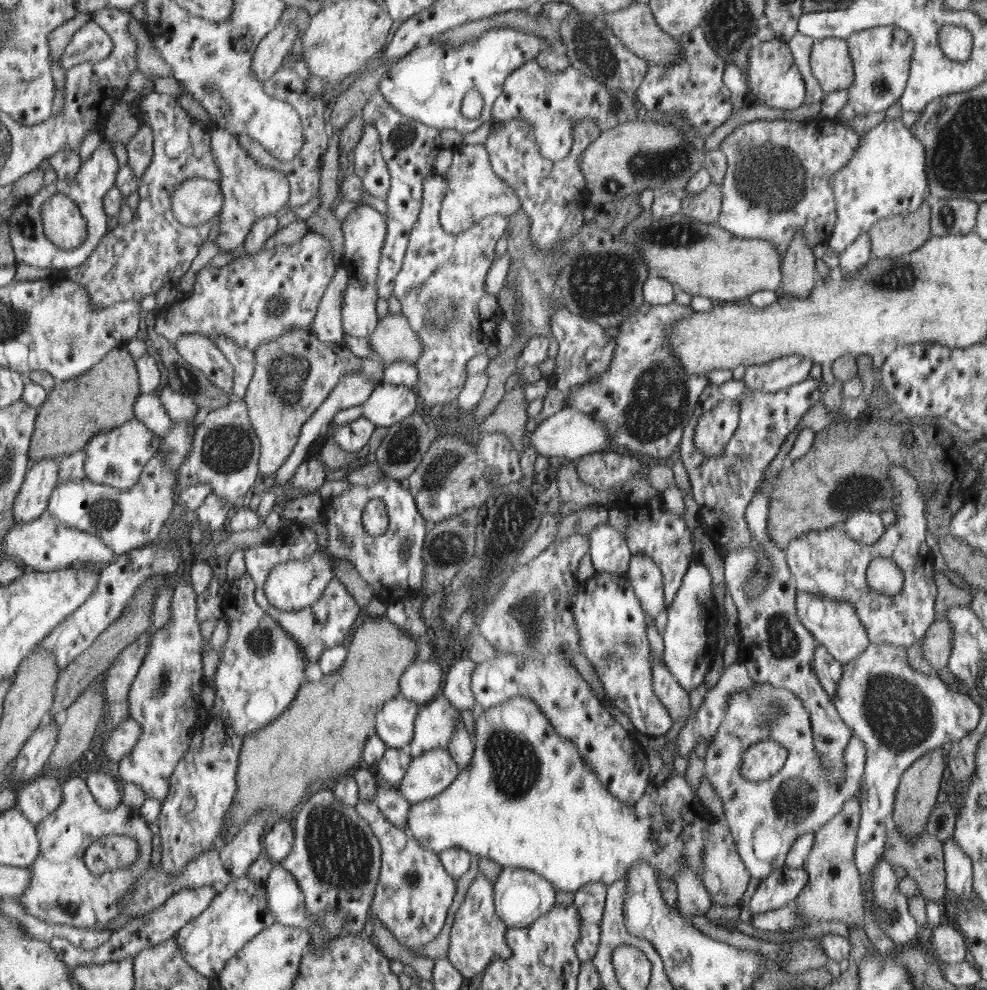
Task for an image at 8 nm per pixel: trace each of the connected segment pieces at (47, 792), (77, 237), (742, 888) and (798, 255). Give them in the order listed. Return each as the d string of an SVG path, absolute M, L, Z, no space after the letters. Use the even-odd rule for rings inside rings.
M48 773L17 789L16 807L38 824L50 817L63 801L63 786Z
M54 194L39 211L45 236L63 250L73 250L86 241L87 224L74 200L66 194Z
M727 821L711 822L705 845L702 882L706 887L706 891L710 894L712 904L719 907L737 904L746 892L750 878L751 871L747 869L742 856L739 855L734 836L731 834Z
M797 233L782 264L781 293L798 299L809 298L816 286L814 280L814 272L817 270L816 259L805 242L807 241L803 238L803 233Z

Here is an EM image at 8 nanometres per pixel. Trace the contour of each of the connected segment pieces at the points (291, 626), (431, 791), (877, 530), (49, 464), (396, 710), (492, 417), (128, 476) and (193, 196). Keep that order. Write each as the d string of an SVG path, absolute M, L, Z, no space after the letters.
M333 579L328 582L323 595L313 604L299 611L281 611L272 605L271 601L266 602L264 588L256 590L256 602L260 602L260 607L268 610L268 614L273 619L277 619L284 627L284 630L303 647L306 654L307 663L319 663L320 656L330 647L342 644L342 640L350 632L359 612L360 606L356 598L347 590L339 580Z
M433 749L412 757L406 777L398 784L398 792L411 805L438 797L459 777L458 766L446 749Z
M863 511L854 514L843 524L848 537L868 545L880 540L887 528L880 514L874 511Z
M58 458L33 461L26 480L15 498L10 514L17 524L25 524L37 519L50 504L51 494L59 481Z
M401 694L379 711L375 733L387 748L408 749L415 739L414 720L418 715L418 704Z
M522 350L518 354L517 373L515 372L519 377L518 384L515 384L511 391L505 393L502 402L484 420L488 433L504 433L511 440L516 452L520 452L520 454L525 450L522 438L526 433L529 404L524 400L525 380L521 377L521 373L525 363L521 360L521 354Z
M136 418L115 429L100 431L90 437L88 445L83 448L87 454L87 477L92 482L116 487L121 491L131 489L142 477L143 470L158 452L159 446L160 437Z
M190 178L171 197L172 210L183 226L194 227L213 221L224 204L223 191L214 180Z

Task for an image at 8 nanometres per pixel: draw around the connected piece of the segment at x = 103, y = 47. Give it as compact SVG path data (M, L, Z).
M86 21L78 30L64 53L58 58L60 66L65 70L83 62L96 62L108 57L112 51L113 43L110 36L94 22Z

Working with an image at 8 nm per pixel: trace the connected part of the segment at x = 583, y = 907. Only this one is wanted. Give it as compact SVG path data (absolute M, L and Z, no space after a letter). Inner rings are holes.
M591 883L584 885L575 892L574 905L583 915L583 930L581 932L577 952L581 962L592 960L600 943L600 925L607 896L607 885Z

